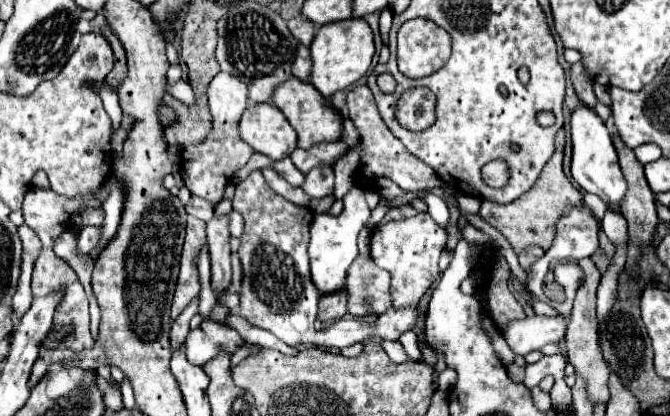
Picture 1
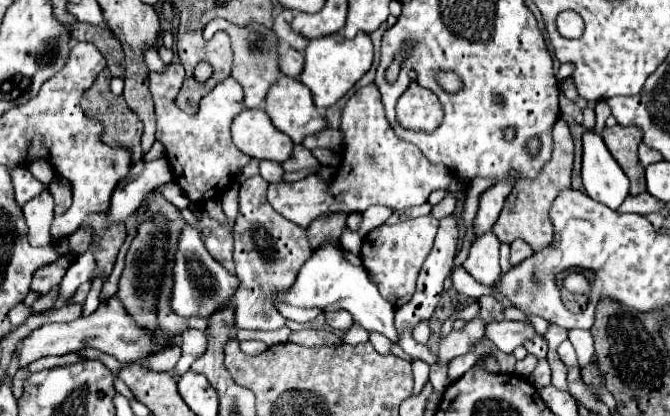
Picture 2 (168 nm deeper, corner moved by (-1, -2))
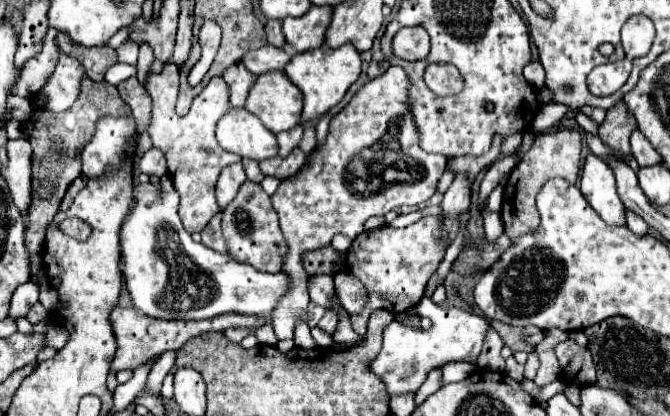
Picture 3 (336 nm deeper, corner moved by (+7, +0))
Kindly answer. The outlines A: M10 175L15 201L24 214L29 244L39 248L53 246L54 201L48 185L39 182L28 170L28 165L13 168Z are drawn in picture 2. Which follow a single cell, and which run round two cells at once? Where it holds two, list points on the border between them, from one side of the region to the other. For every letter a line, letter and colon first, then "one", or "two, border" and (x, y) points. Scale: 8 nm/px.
A: two, border (47, 191), (44, 190), (29, 198), (21, 206)

